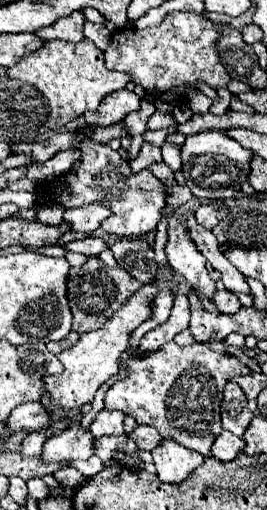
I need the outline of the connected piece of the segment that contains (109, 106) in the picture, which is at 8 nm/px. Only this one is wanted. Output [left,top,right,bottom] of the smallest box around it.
[84,89,140,127]

